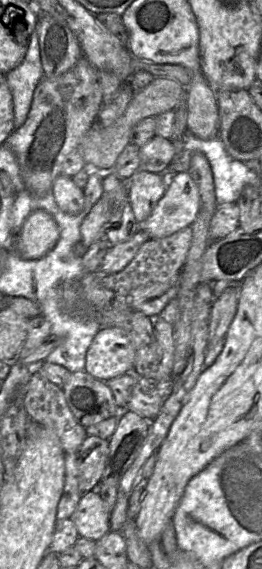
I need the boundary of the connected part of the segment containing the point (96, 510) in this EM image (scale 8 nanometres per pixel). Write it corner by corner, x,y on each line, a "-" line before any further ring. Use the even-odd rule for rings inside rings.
94,489
82,495
70,519
79,536
96,542
110,530
109,517
110,511

